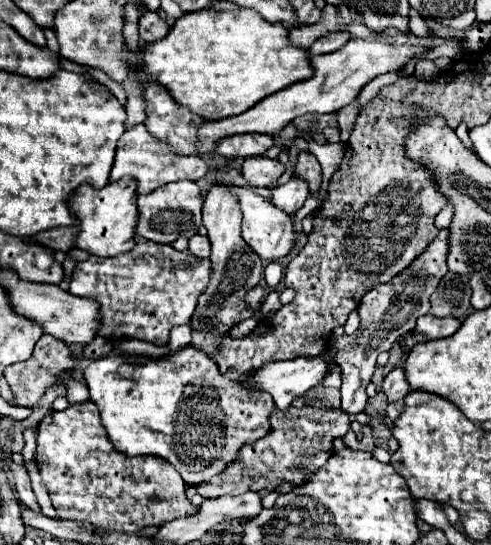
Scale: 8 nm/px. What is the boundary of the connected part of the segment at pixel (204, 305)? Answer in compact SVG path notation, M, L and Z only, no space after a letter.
M223 185L209 189L203 203L203 225L211 241L211 281L205 293L199 297L189 325L193 331L191 345L209 357L215 357L221 341L229 337L231 329L247 309L245 297L253 287L259 285L263 277L263 263L261 257L257 257L257 253L245 245L241 237L241 209L237 205L237 197L233 197L233 193L229 193L229 189Z

